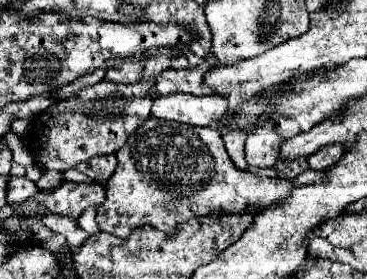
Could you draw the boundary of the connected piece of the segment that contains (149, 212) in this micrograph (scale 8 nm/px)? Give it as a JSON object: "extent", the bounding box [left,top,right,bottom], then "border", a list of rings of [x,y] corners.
{"extent":[97,117,327,239],"border":[[[149,117],[115,153],[117,169],[105,183],[107,199],[97,207],[101,231],[129,239],[133,229],[151,225],[169,237],[177,235],[177,225],[193,217],[219,219],[227,213],[257,213],[259,209],[283,203],[295,187],[311,185],[327,177],[325,171],[305,171],[293,181],[267,179],[251,171],[235,169],[221,133],[213,127],[195,127]]]}

